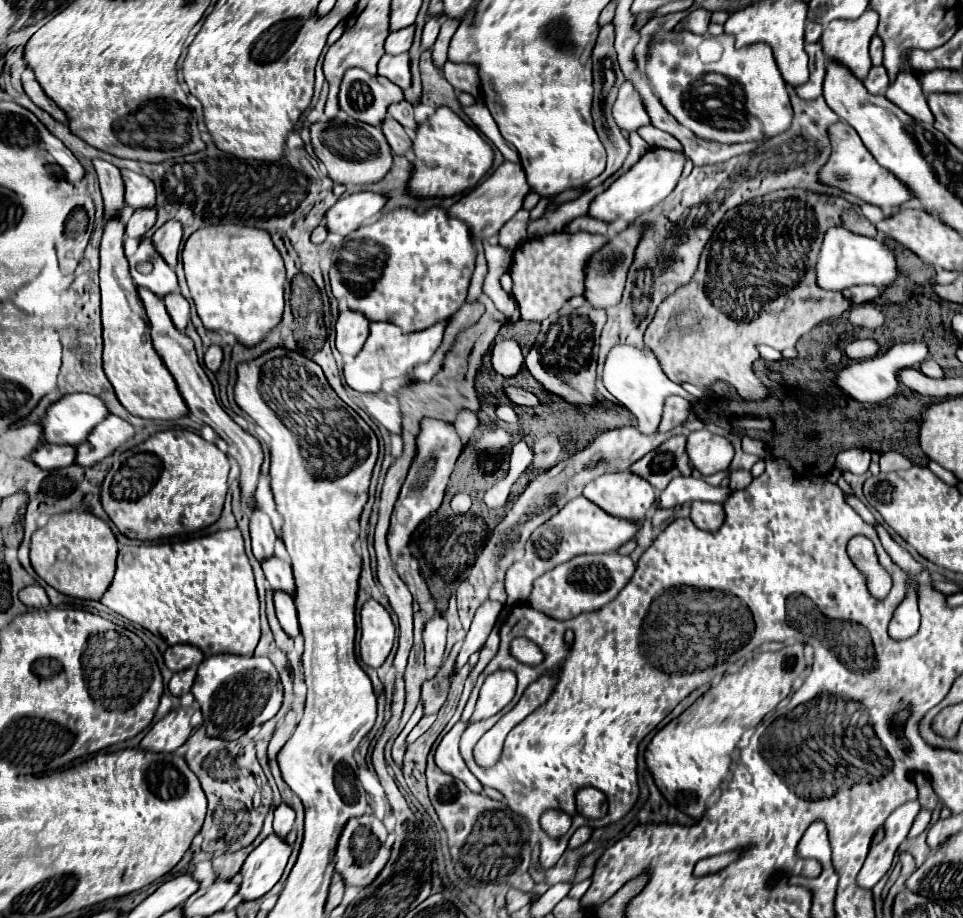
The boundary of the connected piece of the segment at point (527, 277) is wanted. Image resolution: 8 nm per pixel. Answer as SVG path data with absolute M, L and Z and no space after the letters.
M548 234L544 238L530 238L514 252L510 276L514 280L512 296L520 306L522 320L542 322L546 316L558 312L570 296L584 292L584 262L598 250L606 238L602 234Z

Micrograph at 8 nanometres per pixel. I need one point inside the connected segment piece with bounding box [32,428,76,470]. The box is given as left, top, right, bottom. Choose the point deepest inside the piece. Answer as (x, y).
(47, 455)

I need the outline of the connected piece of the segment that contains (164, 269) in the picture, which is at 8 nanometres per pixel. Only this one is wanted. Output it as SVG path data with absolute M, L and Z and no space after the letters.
M142 240L138 250L128 256L130 274L140 288L158 294L160 298L178 292L178 280L174 270L154 252L150 240Z

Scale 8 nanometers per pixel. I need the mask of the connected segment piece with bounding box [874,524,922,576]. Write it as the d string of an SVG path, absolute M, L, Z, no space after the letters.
M874 524L874 528L876 528L878 536L880 536L882 546L886 548L886 552L892 556L892 560L894 560L900 568L906 568L906 572L910 572L912 576L914 576L914 572L920 572L922 564L916 562L916 560L910 556L910 552L906 552L902 546L898 546L898 544L892 540L892 536L886 532L886 528L884 528L882 524Z

